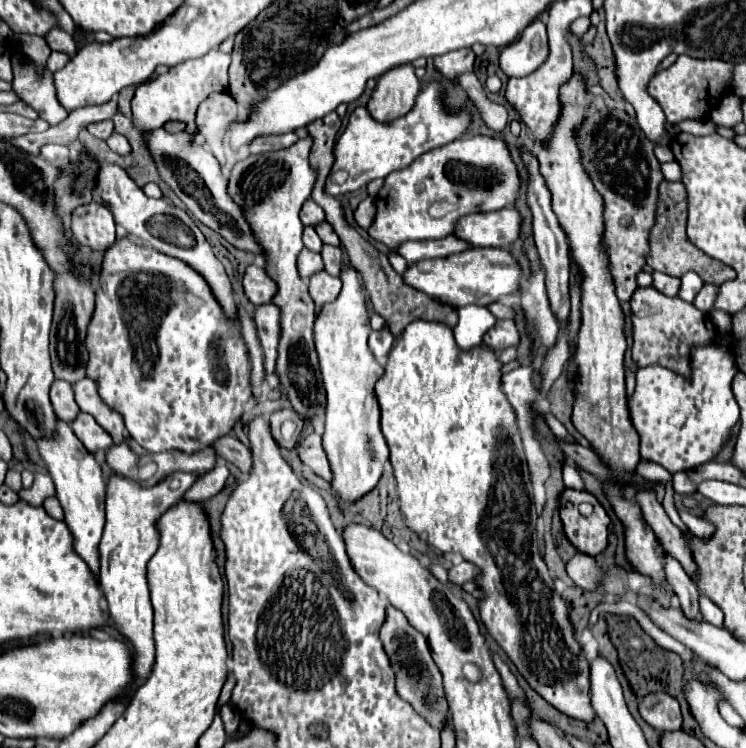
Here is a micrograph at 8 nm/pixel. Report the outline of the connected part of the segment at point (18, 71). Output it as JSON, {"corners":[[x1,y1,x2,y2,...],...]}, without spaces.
{"corners":[[12,52,10,62,14,72,12,90,18,94,18,98,32,106,40,114,40,118,50,122,50,126,62,122,68,112,56,98,52,72,46,66,38,70,24,52]]}

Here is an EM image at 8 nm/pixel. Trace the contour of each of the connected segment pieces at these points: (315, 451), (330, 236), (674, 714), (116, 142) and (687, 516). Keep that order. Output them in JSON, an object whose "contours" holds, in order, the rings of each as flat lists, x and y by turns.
{"contours":[[[308,434,302,444,300,444,300,458,304,464,308,464,318,476,322,476,324,480,332,478,332,470,330,470,330,462,326,458,326,452,322,448,322,436,318,434]],[[328,222,320,224,320,226,316,228,316,232,318,232,318,236,320,236,320,240,322,240,324,244,330,244,330,246,340,246,340,238,336,236,334,228,332,228]],[[666,692,644,696,638,708,640,708,642,718,660,732,672,732,672,730,682,728,680,704,676,698,672,698]],[[112,134,112,136,108,138,108,146,110,146,116,154,120,154,120,156,130,154,130,144,128,144,128,140,124,140,124,136,120,136,120,134]],[[678,510,681,520,688,529,699,538,710,538,714,532,714,526,704,518,693,515,690,512]]]}

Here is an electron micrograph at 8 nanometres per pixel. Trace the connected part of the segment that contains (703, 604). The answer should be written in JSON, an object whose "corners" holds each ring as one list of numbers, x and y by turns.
{"corners":[[700,596,698,604,700,604,700,614,702,614,702,618,706,622,710,622,714,626,722,626,722,618,724,616,722,616,722,610,714,602,710,602,706,596]]}

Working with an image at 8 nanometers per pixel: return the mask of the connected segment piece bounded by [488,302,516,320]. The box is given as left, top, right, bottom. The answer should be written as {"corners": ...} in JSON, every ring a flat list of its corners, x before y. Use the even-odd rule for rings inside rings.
{"corners":[[496,302,496,304,490,304,488,306,492,312,494,312,494,316,496,318,514,318,516,316,516,312,514,312,514,308,510,308,510,306,504,306,504,304,500,304,500,302]]}

